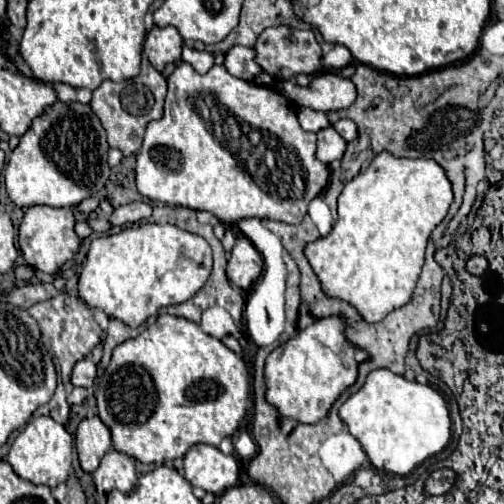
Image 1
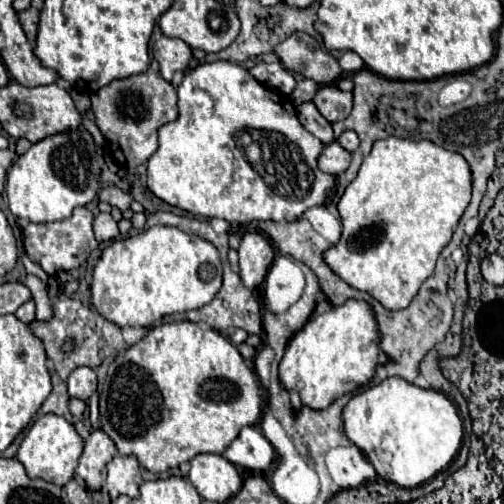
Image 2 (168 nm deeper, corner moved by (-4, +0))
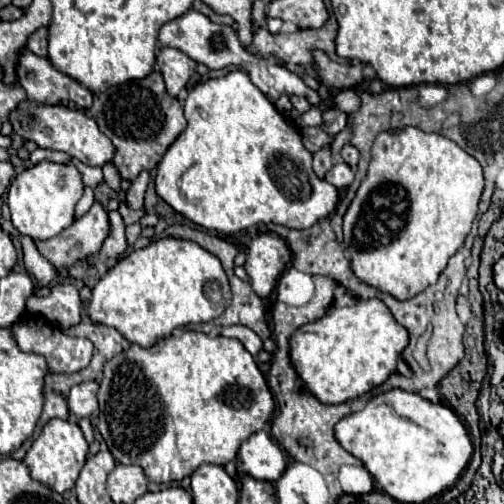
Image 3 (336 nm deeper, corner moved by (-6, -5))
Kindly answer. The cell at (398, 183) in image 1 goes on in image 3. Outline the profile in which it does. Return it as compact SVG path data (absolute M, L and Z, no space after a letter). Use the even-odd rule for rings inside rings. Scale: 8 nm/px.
M407 126L399 132L381 132L375 142L373 142L373 150L371 150L371 162L369 162L369 168L367 168L367 176L363 178L345 218L343 218L343 232L345 232L345 240L343 240L343 246L347 248L347 252L351 254L351 266L353 266L353 272L357 274L357 278L361 278L361 282L367 282L395 298L413 298L415 294L419 294L419 290L425 290L427 286L435 284L441 270L447 266L447 260L465 244L465 238L467 234L471 232L471 226L473 226L473 220L477 216L477 208L479 208L479 198L483 194L483 186L485 186L485 178L483 178L483 168L481 164L471 156L467 154L463 148L459 148L453 140L441 136L441 134L427 134L415 126Z

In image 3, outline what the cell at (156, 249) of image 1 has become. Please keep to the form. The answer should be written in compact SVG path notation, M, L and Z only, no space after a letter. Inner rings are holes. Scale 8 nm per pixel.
M161 238L119 260L95 284L87 312L95 324L111 326L131 344L151 348L175 328L221 316L229 304L229 280L219 258L195 242Z

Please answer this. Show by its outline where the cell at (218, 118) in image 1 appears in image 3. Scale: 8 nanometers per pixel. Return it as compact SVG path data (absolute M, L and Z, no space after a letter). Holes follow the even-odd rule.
M235 70L229 72L223 78L213 78L207 80L203 84L197 84L187 100L185 100L185 118L187 118L187 128L185 132L179 134L179 138L169 146L169 150L165 152L165 156L161 158L159 166L157 166L157 176L155 176L155 190L157 194L179 214L183 214L187 220L191 220L193 224L205 228L205 230L217 230L223 234L237 234L239 230L245 230L249 226L255 226L259 222L273 222L273 224L281 224L287 228L297 228L297 230L305 230L311 228L315 222L319 222L321 218L329 218L335 212L337 206L337 188L331 186L327 180L321 180L315 176L313 168L311 168L311 154L307 154L307 150L303 150L303 142L299 138L299 132L291 126L287 126L287 122L283 120L283 116L277 112L277 108L267 100L267 96L251 82L249 74L243 70Z

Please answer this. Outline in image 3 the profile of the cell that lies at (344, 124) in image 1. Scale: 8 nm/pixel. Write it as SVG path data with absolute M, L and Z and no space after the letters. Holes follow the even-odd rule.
M345 146L341 152L341 158L345 164L349 164L355 170L357 162L359 162L359 150L355 150L355 146Z

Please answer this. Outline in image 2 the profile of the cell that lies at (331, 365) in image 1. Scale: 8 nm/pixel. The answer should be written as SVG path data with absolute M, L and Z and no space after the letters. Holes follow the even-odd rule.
M347 301L341 307L309 319L287 343L279 363L279 381L291 391L299 389L301 403L321 411L329 407L345 389L359 389L375 375L379 355L379 333L373 311L365 301Z

